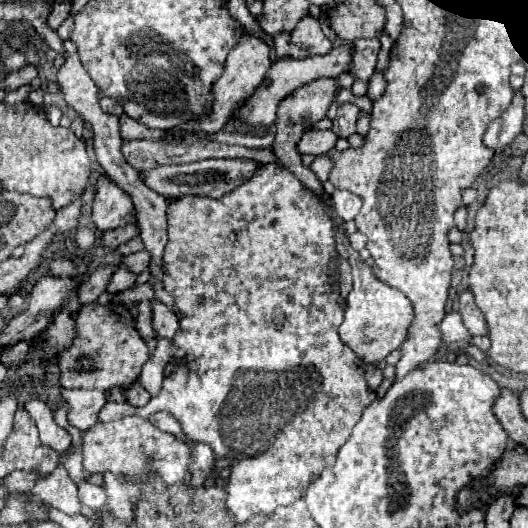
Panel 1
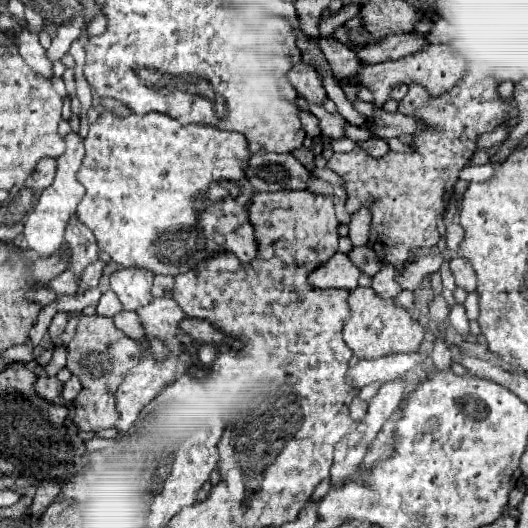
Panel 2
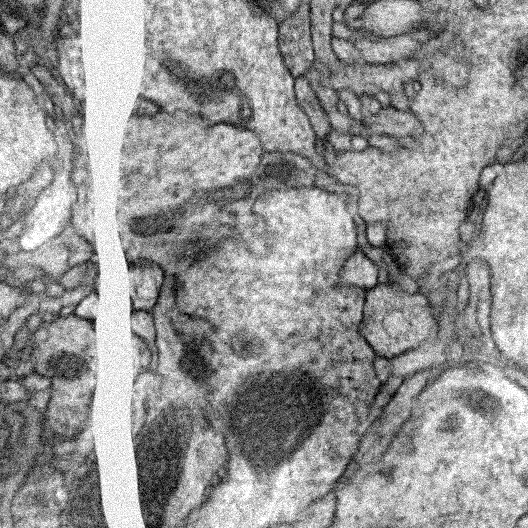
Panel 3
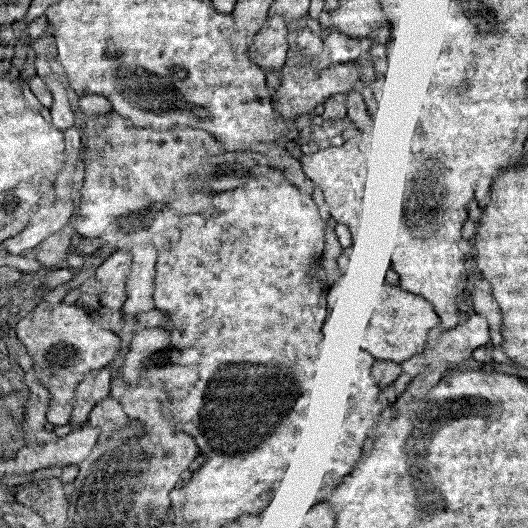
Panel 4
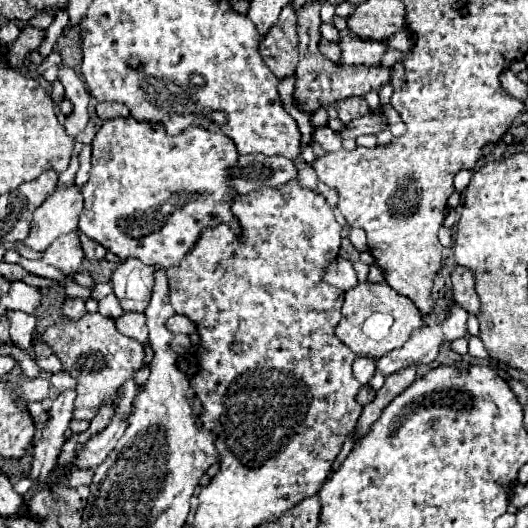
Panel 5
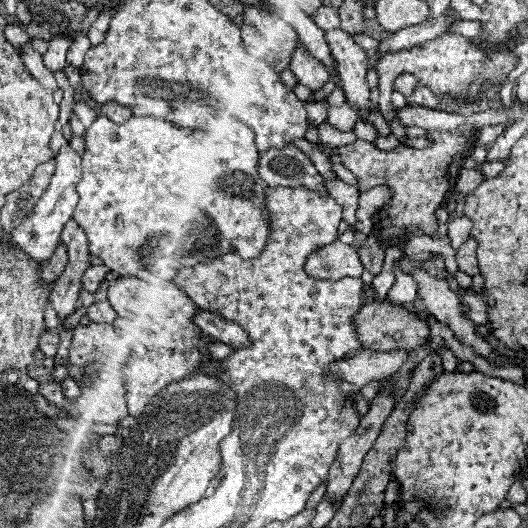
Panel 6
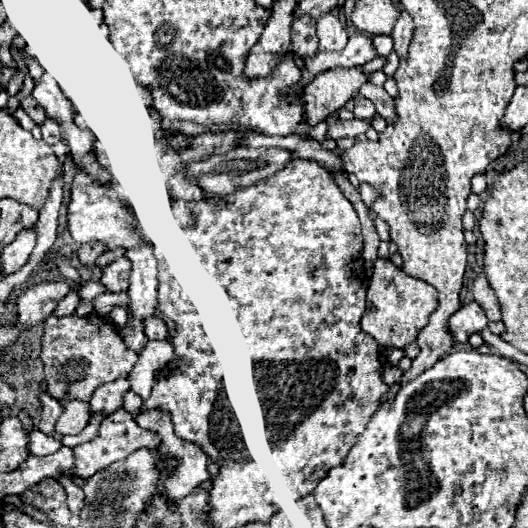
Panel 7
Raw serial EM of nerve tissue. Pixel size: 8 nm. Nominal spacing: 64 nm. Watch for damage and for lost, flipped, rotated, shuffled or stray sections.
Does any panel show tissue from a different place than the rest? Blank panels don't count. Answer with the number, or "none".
none

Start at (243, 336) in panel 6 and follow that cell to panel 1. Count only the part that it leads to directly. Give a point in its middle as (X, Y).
(165, 322)

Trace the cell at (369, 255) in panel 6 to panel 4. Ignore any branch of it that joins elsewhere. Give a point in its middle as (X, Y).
(333, 250)

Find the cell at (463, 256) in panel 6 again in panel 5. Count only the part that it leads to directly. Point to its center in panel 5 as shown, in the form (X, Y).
(463, 283)

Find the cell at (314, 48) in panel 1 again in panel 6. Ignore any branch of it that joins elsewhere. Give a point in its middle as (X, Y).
(353, 63)

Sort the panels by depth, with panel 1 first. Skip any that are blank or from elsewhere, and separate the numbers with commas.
1, 7, 4, 5, 3, 2, 6

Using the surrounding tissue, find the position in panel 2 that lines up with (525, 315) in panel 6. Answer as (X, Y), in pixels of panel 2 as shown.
(521, 323)

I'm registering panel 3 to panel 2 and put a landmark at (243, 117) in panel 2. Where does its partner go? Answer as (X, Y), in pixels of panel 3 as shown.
(265, 115)

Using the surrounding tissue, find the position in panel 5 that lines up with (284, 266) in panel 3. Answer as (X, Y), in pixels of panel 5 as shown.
(268, 267)

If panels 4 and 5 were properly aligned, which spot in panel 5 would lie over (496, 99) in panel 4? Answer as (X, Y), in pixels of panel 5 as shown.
(472, 92)

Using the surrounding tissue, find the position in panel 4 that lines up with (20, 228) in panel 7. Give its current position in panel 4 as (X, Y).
(35, 216)

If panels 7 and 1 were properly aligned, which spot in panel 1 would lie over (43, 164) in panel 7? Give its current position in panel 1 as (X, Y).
(67, 153)

